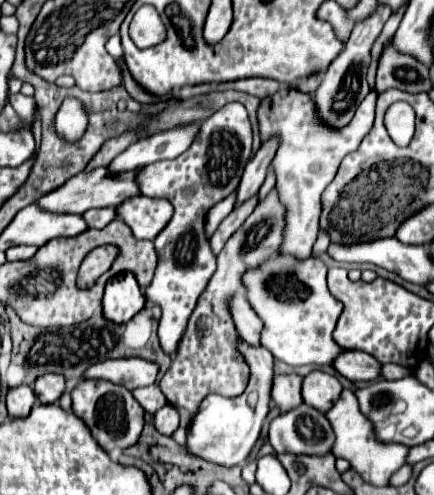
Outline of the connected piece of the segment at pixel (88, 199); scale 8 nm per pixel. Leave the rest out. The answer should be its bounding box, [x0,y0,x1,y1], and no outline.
[37,167,141,213]

